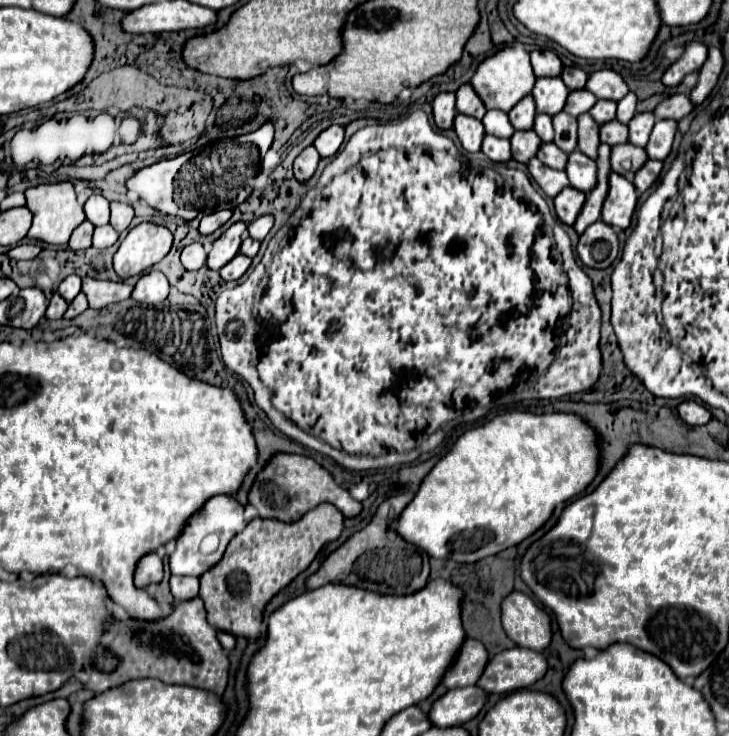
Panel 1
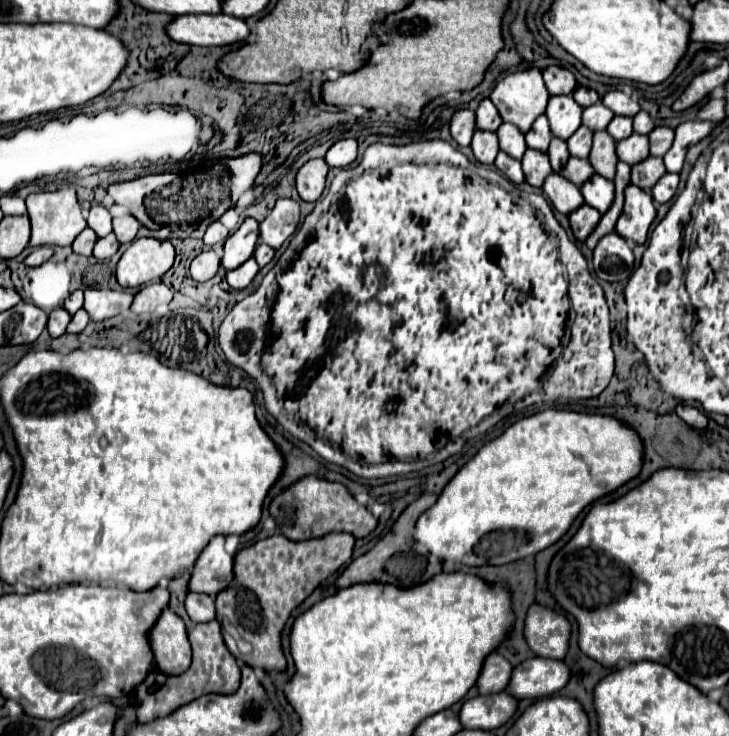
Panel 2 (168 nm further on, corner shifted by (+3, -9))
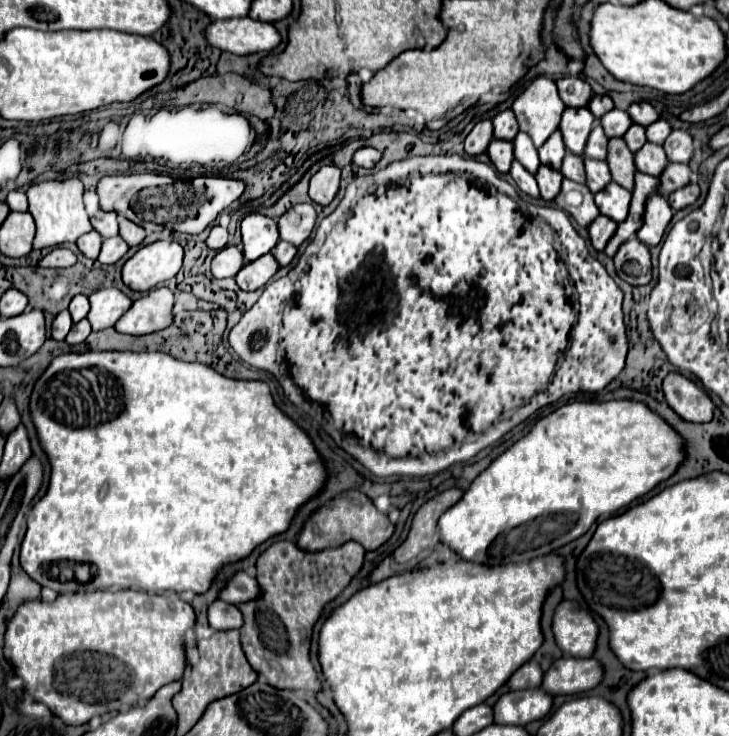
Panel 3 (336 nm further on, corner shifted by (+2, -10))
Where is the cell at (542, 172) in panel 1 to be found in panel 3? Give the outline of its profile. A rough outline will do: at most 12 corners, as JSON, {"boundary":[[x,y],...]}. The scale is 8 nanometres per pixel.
{"boundary":[[564,179],[556,205],[590,227],[600,215],[590,189]]}

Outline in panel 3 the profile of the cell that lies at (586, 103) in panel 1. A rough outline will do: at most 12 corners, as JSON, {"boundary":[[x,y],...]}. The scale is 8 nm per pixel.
{"boundary":[[620,109],[600,121],[608,137],[624,137],[632,125],[630,115]]}

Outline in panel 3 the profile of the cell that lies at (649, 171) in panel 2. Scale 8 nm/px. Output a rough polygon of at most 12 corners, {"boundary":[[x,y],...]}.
{"boundary":[[670,163],[660,175],[660,191],[672,193],[690,183],[686,163]]}

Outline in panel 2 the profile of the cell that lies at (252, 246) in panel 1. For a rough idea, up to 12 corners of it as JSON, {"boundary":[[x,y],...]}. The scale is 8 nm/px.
{"boundary":[[259,244],[253,258],[259,266],[265,266],[275,250]]}

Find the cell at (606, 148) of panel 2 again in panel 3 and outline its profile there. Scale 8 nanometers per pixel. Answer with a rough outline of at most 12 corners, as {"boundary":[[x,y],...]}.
{"boundary":[[610,139],[612,179],[634,189],[634,153],[624,139]]}

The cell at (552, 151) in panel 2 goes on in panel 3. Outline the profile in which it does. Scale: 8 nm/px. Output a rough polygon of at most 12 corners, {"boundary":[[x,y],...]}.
{"boundary":[[566,155],[562,175],[586,183],[584,159]]}

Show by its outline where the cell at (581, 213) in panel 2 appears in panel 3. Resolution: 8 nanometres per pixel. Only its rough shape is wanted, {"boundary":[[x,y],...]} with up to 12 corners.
{"boundary":[[600,215],[590,225],[596,251],[604,251],[618,223]]}

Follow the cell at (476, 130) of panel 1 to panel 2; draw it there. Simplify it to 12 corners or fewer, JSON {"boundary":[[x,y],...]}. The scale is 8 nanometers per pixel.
{"boundary":[[475,130],[471,140],[473,156],[493,164],[499,152],[497,134]]}

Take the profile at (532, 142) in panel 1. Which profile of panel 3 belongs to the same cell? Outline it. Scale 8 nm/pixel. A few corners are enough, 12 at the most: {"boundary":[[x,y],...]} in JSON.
{"boundary":[[550,167],[538,169],[538,185],[544,201],[560,193],[562,173]]}

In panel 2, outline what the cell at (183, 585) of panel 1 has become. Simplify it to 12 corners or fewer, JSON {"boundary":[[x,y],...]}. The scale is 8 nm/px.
{"boundary":[[187,592],[185,610],[193,622],[215,618],[213,596]]}

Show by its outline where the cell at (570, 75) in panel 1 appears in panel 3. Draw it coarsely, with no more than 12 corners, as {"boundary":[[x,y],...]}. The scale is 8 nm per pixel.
{"boundary":[[594,95],[588,109],[596,119],[614,109],[608,95]]}

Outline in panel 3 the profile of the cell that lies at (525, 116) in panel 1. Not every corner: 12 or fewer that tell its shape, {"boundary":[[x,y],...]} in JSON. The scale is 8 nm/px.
{"boundary":[[556,131],[538,149],[542,165],[560,171],[566,157],[562,133]]}

